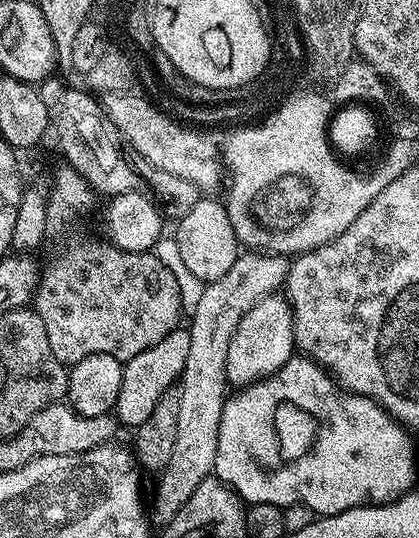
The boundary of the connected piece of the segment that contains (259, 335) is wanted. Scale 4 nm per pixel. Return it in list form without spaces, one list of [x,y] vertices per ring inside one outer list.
[[[280,295],[262,298],[242,315],[234,331],[234,339],[230,339],[230,351],[226,355],[229,386],[242,387],[269,377],[292,358],[297,348],[292,319],[291,304],[283,296],[280,298]]]

